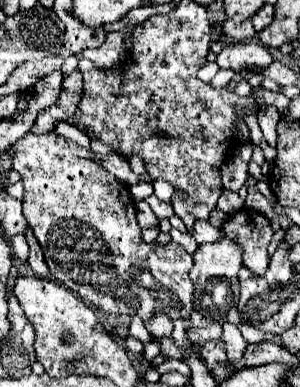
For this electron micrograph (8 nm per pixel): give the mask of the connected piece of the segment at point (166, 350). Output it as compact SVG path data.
M159 338L157 340L161 344L161 354L165 354L167 358L177 358L177 360L183 360L183 352L173 344L171 338Z

